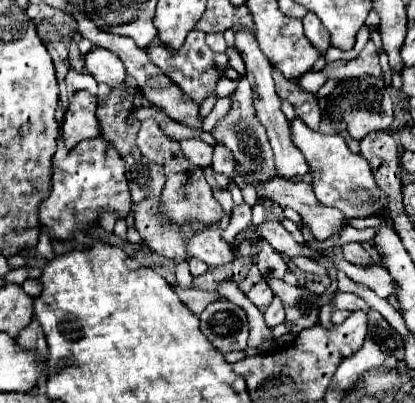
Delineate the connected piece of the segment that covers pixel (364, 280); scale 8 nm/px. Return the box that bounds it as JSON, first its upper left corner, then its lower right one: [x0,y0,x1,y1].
[328,256,394,298]

